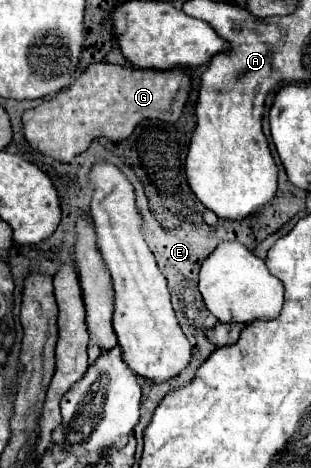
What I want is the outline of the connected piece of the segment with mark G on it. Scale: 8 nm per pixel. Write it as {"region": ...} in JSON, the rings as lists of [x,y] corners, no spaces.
{"region":[[[103,62],[89,64],[87,70],[55,98],[23,112],[23,134],[31,148],[41,154],[59,162],[71,162],[99,136],[117,142],[125,140],[141,118],[159,118],[163,122],[179,120],[189,90],[191,78],[181,68],[161,72],[123,68]]]}

